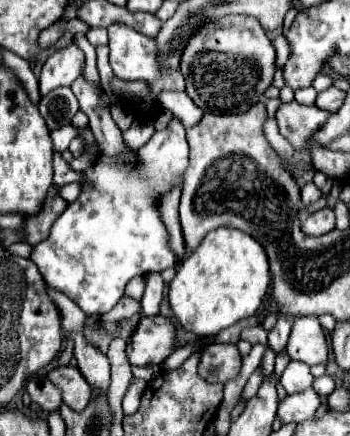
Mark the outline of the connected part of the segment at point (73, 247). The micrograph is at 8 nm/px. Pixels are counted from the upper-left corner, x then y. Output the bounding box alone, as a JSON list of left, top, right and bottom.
[31,118,189,314]

